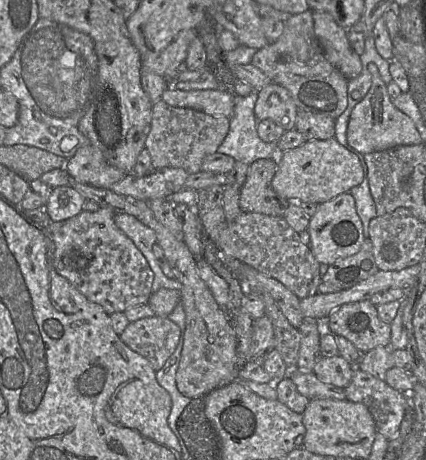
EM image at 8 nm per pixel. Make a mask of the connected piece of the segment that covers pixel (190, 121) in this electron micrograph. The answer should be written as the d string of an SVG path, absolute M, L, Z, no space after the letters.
M163 99L153 105L151 129L145 142L154 170L182 168L189 175L201 171L204 158L217 152L226 138L230 118L211 116L190 108L173 107Z

